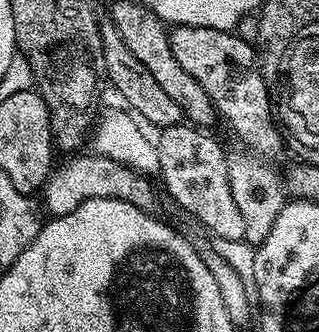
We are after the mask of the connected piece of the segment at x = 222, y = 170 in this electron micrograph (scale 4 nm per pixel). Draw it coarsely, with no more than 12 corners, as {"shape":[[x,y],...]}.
{"shape":[[188,122],[159,129],[159,179],[211,235],[243,240],[228,152]]}

